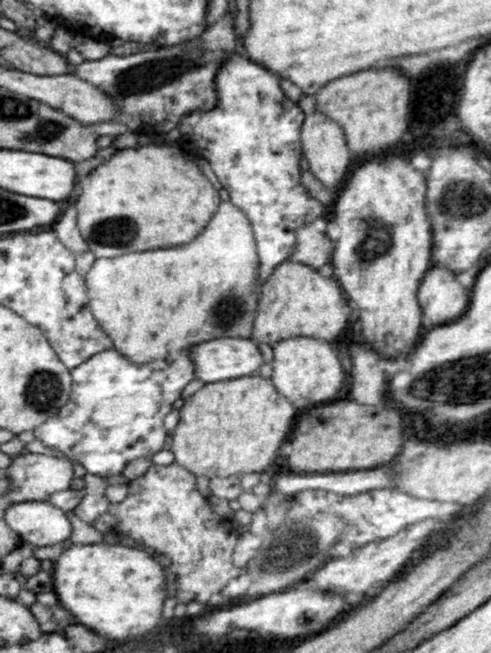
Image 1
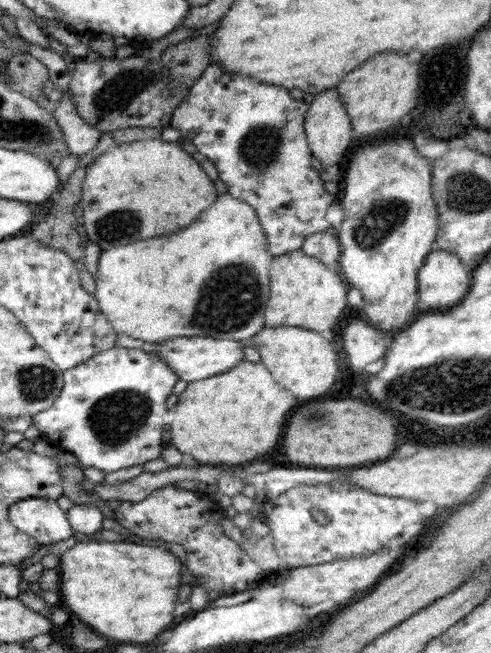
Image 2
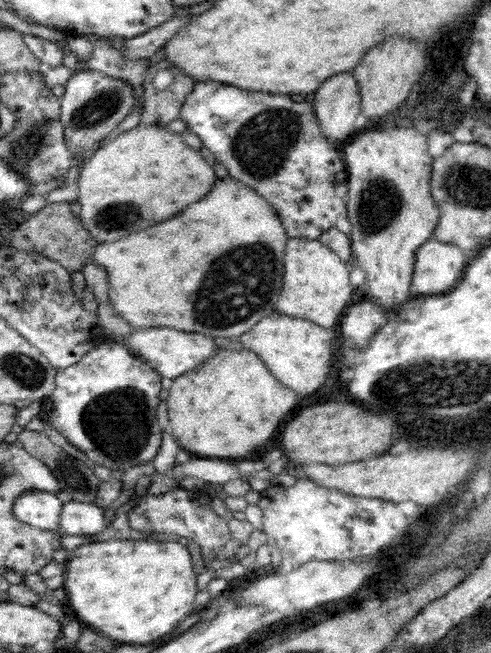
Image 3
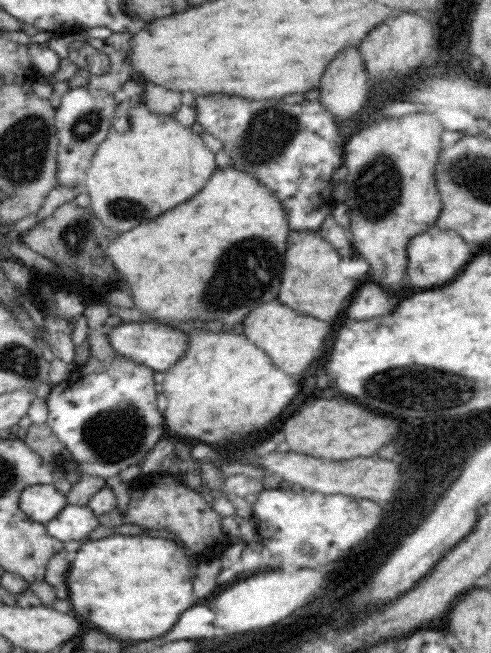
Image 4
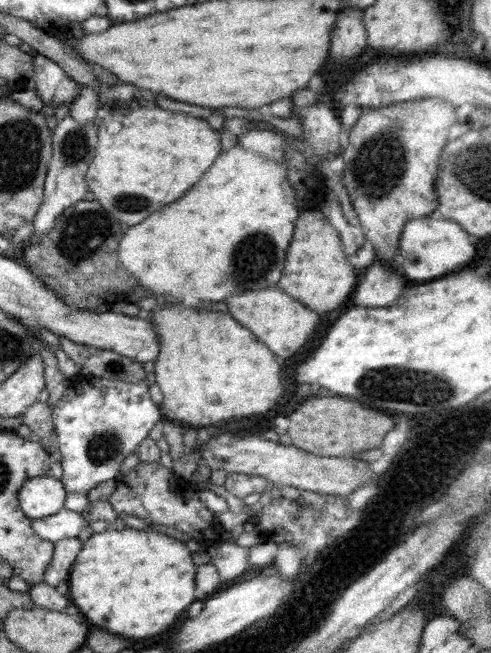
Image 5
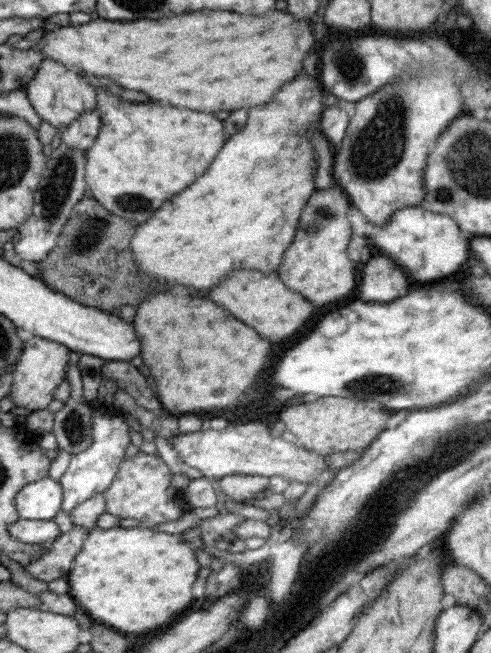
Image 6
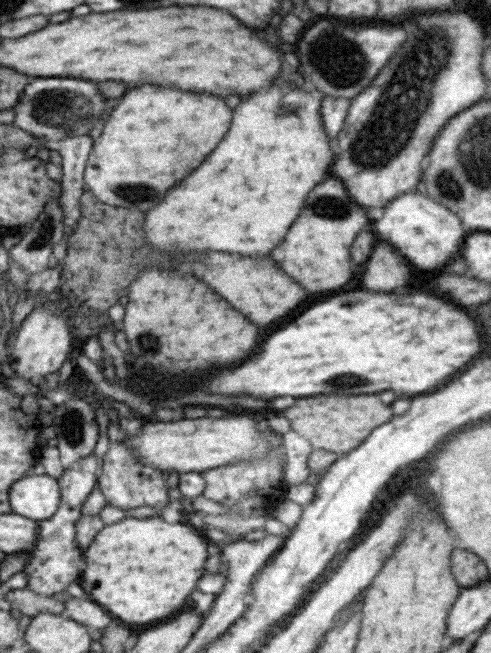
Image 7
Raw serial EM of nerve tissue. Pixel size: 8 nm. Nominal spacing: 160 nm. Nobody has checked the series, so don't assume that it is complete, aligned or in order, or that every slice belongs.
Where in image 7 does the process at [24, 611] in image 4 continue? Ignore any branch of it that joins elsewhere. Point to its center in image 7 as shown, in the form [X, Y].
[59, 638]

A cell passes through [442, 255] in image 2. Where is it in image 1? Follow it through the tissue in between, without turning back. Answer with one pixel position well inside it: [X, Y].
[441, 293]

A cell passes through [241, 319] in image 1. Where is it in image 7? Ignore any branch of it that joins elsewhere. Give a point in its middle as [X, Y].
[243, 200]

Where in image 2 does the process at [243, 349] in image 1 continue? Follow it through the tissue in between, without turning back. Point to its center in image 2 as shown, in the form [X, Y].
[192, 359]

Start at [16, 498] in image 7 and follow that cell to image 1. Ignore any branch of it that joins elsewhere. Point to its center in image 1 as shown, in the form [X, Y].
[42, 524]

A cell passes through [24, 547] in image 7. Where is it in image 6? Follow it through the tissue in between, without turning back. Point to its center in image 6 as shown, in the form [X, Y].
[27, 531]

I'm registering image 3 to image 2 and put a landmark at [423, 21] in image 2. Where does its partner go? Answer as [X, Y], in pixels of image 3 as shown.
[421, 22]

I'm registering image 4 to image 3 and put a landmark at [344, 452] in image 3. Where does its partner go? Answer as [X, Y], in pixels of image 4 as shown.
[344, 450]

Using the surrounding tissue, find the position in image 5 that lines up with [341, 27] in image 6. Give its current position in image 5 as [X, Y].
[339, 32]

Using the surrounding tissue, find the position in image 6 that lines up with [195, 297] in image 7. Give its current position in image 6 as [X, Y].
[199, 298]

